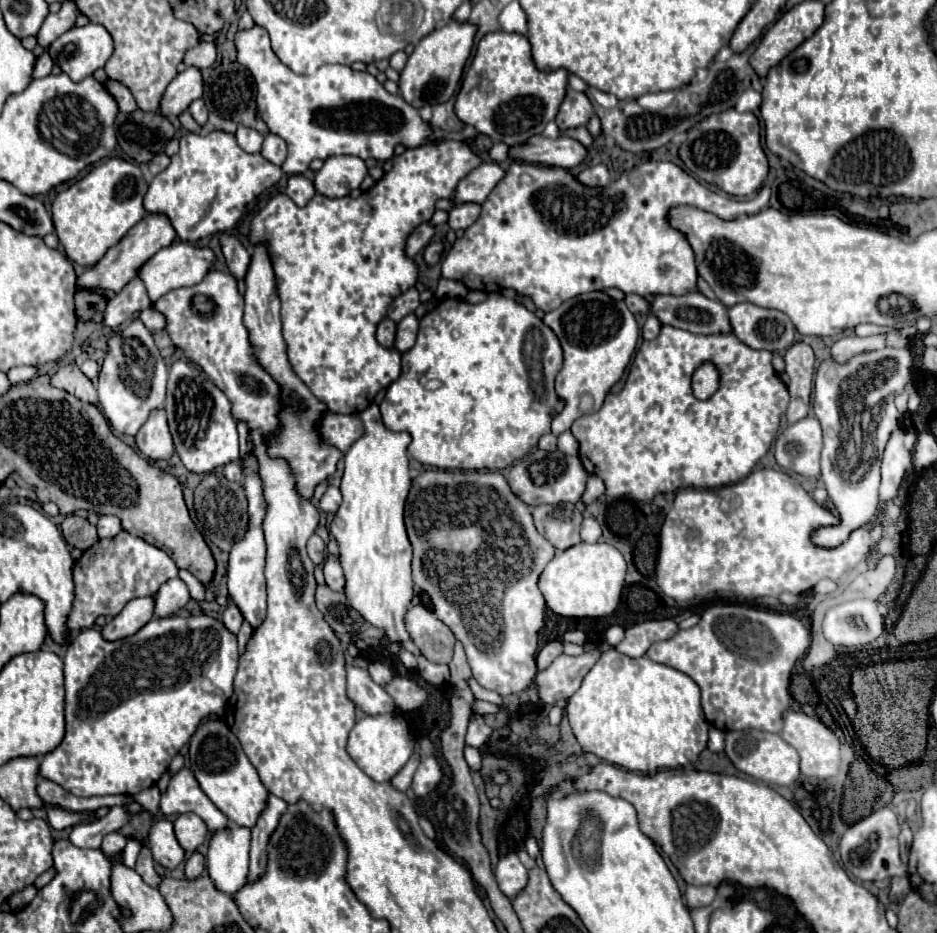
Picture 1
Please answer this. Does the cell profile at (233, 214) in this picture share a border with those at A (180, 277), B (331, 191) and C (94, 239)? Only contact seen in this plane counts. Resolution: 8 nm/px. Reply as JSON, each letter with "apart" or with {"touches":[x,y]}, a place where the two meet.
{"A":{"touches":[188,242]},"B":"apart","C":{"touches":[144,196]}}

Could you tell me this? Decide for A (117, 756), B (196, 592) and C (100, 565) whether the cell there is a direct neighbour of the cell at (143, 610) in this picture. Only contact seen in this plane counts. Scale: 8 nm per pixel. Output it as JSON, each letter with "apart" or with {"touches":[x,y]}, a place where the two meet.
{"A":{"touches":[122,638]},"B":"apart","C":{"touches":[128,602]}}

